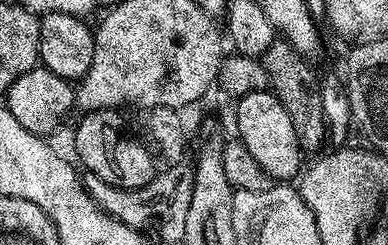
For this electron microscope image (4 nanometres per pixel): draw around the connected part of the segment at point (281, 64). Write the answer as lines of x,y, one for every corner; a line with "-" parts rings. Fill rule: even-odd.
280,37
274,38
273,44
260,56
260,61
265,66
265,72
269,75
269,87
277,100
291,113
291,125
295,125
297,140
302,152
320,152
321,142
326,142
327,128
323,117
323,101
319,86
319,75
309,68
310,60
300,55
290,43

